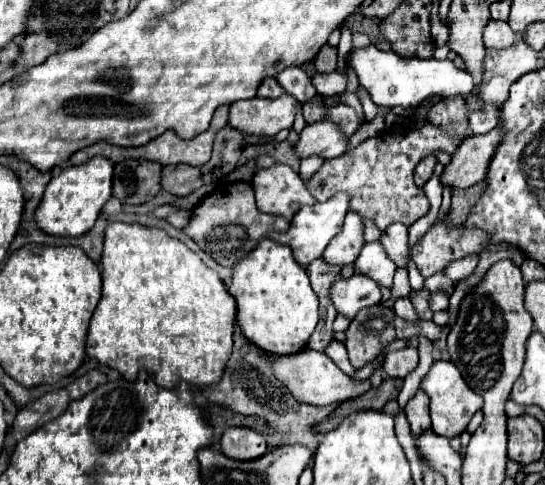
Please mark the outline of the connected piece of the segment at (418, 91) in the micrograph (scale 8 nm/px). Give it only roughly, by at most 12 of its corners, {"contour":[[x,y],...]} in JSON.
{"contour":[[374,44],[350,66],[378,106],[416,110],[466,96],[452,60],[404,58]]}

